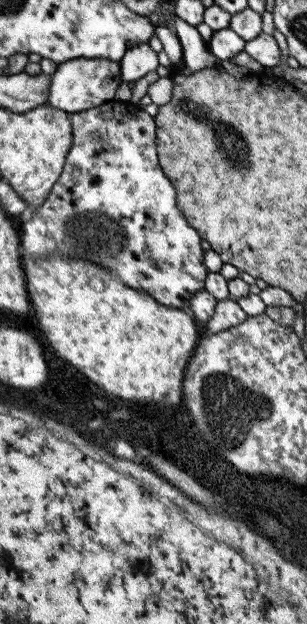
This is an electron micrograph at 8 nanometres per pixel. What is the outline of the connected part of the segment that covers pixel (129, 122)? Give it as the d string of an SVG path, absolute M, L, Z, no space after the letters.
M112 99L86 111L74 113L70 115L70 119L73 135L71 148L68 150L62 173L58 181L52 186L48 197L42 205L33 209L30 221L23 223L20 231L22 255L34 256L35 258L38 256L70 256L74 259L90 260L106 267L111 276L118 277L124 284L149 293L158 303L174 309L188 310L195 292L204 290L206 274L209 271L203 263L205 251L200 246L203 239L197 229L190 227L187 219L182 215L180 208L177 206L176 189L174 189L172 182L164 175L160 167L157 156L154 118L132 102L120 102Z

